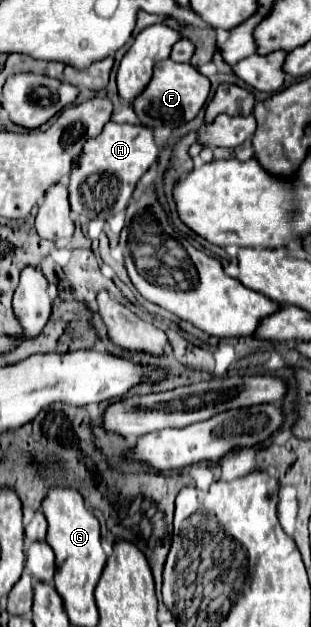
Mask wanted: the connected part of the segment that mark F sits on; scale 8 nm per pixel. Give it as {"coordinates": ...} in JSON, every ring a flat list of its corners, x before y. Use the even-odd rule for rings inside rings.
{"coordinates":[[170,59,158,61,154,65,152,81,146,85,146,89,130,103,134,109,138,121,146,127,178,127,188,121,192,121,202,105,206,103,210,93,210,81,200,75,192,65,186,63,174,63]]}

